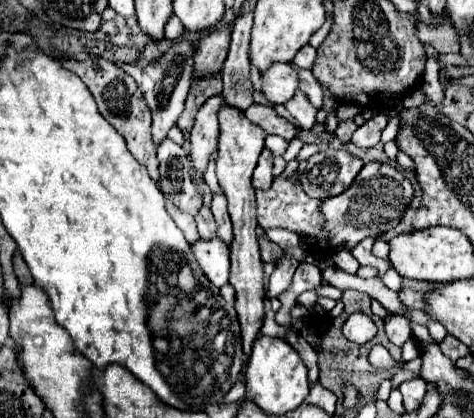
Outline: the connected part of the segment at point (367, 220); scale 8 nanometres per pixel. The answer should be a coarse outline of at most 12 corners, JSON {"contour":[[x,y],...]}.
{"contour":[[366,163],[322,203],[326,237],[352,249],[396,227],[414,199],[394,163]]}

